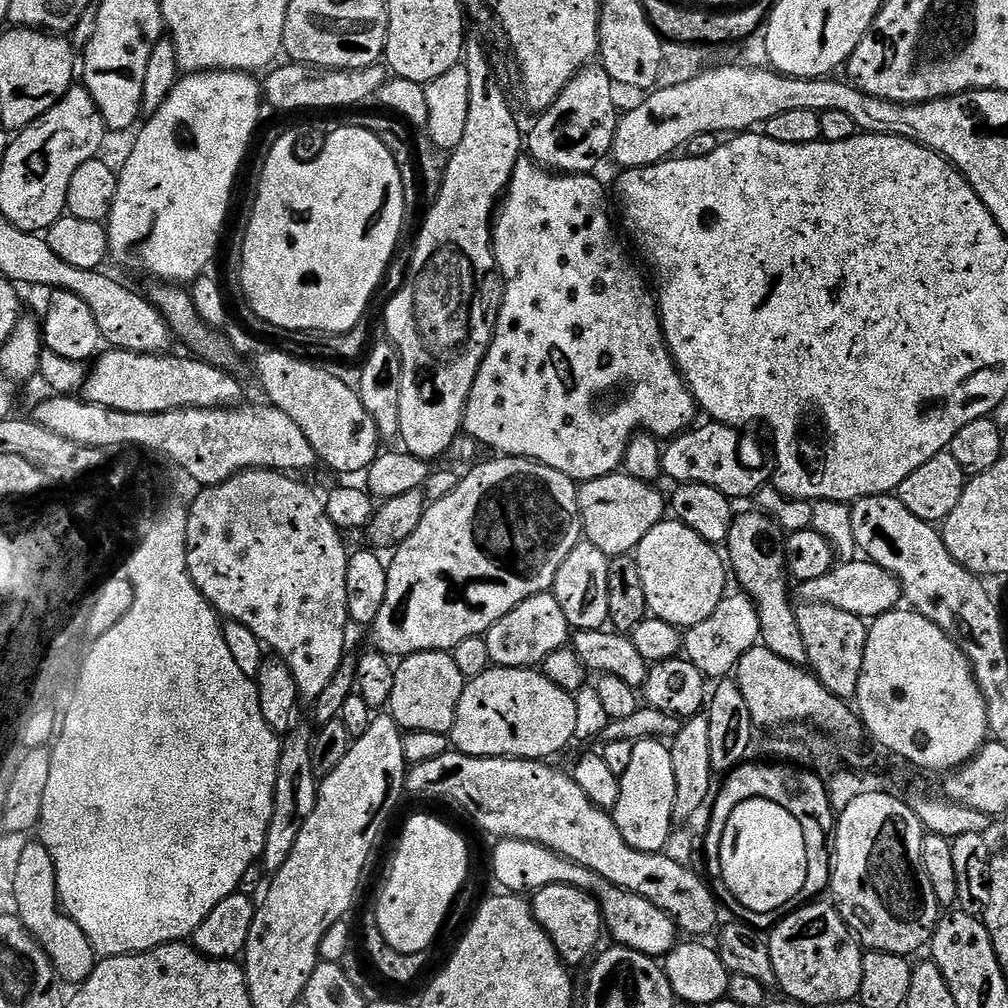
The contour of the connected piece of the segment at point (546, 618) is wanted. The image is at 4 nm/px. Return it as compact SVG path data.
M551 591L539 592L526 602L514 606L510 614L506 614L486 634L486 646L490 650L492 664L497 668L530 668L543 665L554 650L565 647L570 640L570 629L566 622L566 614L562 614L562 606L558 606L558 598Z

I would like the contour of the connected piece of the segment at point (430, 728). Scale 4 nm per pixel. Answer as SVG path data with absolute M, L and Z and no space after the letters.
M415 652L395 665L394 690L386 708L394 722L405 733L451 733L458 702L464 693L466 677L458 670L458 662L447 652Z

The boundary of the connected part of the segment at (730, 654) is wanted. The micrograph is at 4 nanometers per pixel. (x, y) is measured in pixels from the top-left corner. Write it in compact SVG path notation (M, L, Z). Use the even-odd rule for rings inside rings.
M728 594L718 606L718 610L714 610L714 614L706 618L706 622L698 622L698 626L683 633L682 652L705 678L719 682L731 677L742 654L746 654L746 650L755 648L760 643L760 619L756 603L743 594Z

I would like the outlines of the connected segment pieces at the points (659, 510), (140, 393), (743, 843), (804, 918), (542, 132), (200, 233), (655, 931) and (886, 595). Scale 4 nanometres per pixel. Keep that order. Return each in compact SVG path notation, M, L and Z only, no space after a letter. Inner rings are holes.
M617 470L602 478L583 481L578 488L578 506L584 527L583 539L587 543L598 546L598 550L602 550L602 554L606 554L609 558L635 553L642 538L646 538L646 534L650 534L650 530L654 530L654 526L658 526L666 516L665 493L663 496L656 487L655 483L627 476L622 470Z
M119 350L106 352L95 357L93 368L84 377L82 396L89 404L130 414L158 414L175 408L230 408L245 399L244 388L231 371L191 355L176 357L173 354L151 356Z
M762 797L744 801L730 814L730 822L726 822L726 834L722 834L719 879L723 880L741 909L758 913L787 909L805 885L807 844L799 817L778 806L777 802L766 801Z
M807 903L797 907L794 910L797 912L789 911L771 929L766 943L776 984L790 999L800 1004L844 1004L847 1000L855 1001L862 986L865 949L835 907L831 903L820 903Z
M585 64L555 102L535 117L536 125L526 132L527 155L541 167L565 175L590 174L602 160L607 161L618 123L618 110L610 95L612 82L603 64Z
M189 72L179 77L157 112L143 121L144 129L142 124L135 133L136 141L124 160L124 169L119 169L118 190L106 221L112 260L169 285L191 285L209 271L208 263L216 256L228 220L236 175L260 124L262 84L256 79L251 72Z
M507 838L501 839L497 844L500 845L492 852L492 872L496 875L497 882L504 887L501 889L505 893L535 894L547 884L569 884L583 892L592 893L593 898L600 903L607 935L612 935L619 947L638 950L653 958L663 958L676 947L678 925L673 917L654 906L654 902L611 884L597 872L591 872L589 868L584 868L541 844Z
M853 558L837 563L829 572L822 574L822 578L799 581L798 588L799 599L803 603L835 606L837 610L846 610L846 614L854 614L865 622L893 611L899 605L896 603L902 600L898 578L867 558Z

